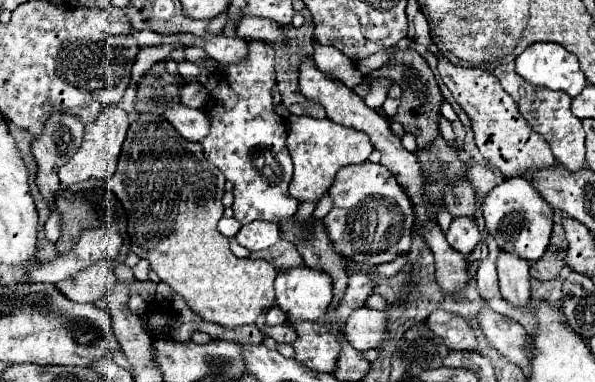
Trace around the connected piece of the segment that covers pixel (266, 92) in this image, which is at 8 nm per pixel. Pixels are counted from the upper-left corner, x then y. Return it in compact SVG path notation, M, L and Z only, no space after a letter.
M250 41L250 55L242 63L228 65L228 73L220 73L218 87L210 93L206 113L212 117L210 135L200 141L204 155L212 161L228 181L234 183L234 219L242 225L252 221L276 223L280 235L288 241L308 239L312 219L294 219L300 201L290 197L288 183L292 179L292 159L286 147L286 125L274 111L272 87L276 83L274 49L264 41Z

